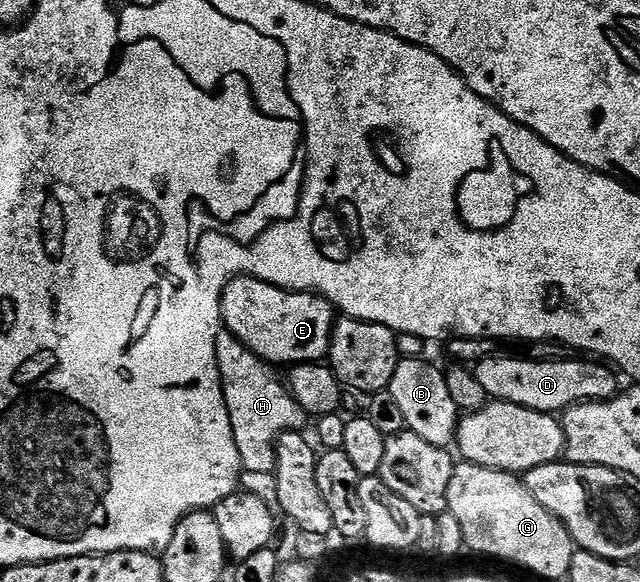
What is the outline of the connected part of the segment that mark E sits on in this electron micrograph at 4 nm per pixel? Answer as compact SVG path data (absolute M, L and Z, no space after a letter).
M234 276L225 286L221 298L222 327L232 332L254 356L260 356L272 366L319 362L331 351L331 331L335 328L337 309L317 292L291 292L276 284L266 284L255 276Z

